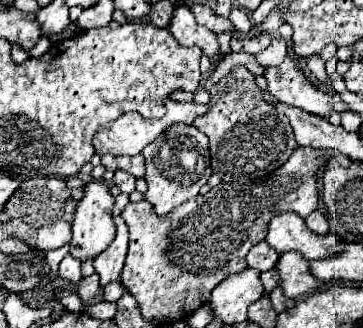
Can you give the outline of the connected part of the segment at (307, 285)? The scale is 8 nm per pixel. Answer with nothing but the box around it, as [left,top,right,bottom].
[274,252,322,298]

